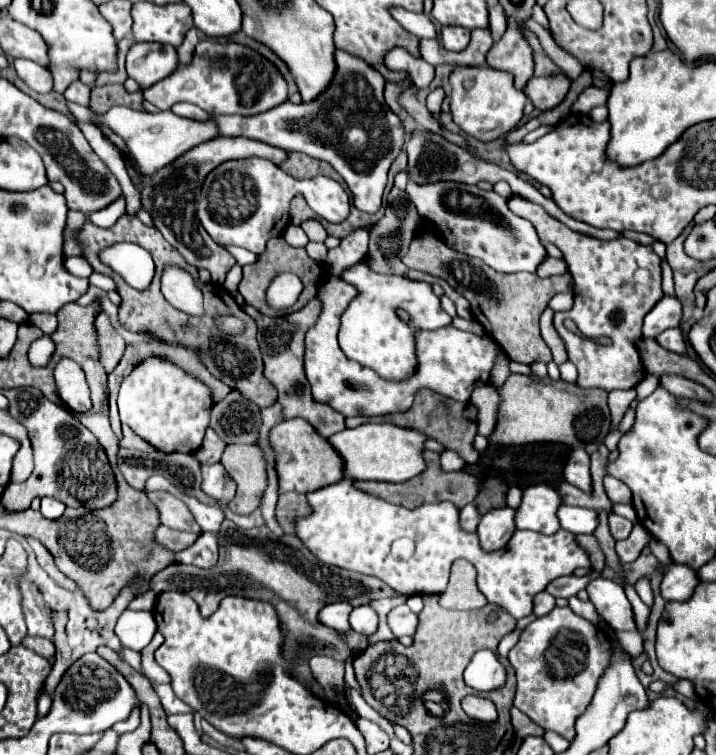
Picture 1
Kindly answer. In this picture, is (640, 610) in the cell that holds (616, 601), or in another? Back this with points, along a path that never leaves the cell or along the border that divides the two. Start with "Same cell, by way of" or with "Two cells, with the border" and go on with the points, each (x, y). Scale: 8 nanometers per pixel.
Two cells, with the border (623, 586), (627, 599), (629, 599), (630, 601), (630, 606), (632, 606), (636, 630)

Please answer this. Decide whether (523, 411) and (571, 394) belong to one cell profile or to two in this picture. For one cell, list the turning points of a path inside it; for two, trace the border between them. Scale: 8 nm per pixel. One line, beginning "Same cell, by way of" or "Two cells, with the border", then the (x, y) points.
Same cell, by way of (551, 414)

